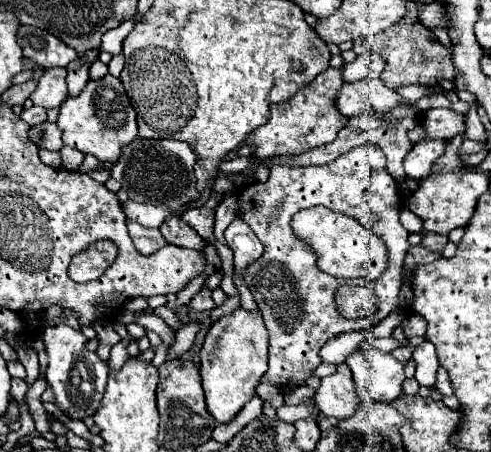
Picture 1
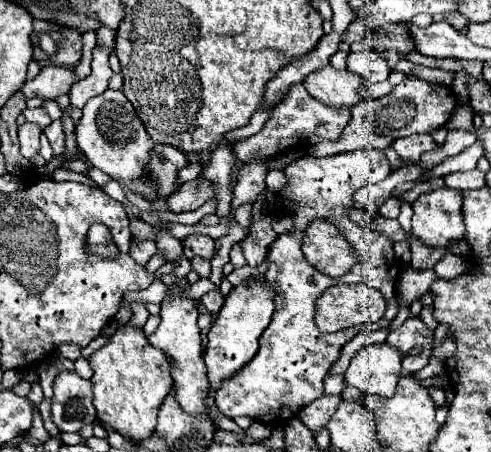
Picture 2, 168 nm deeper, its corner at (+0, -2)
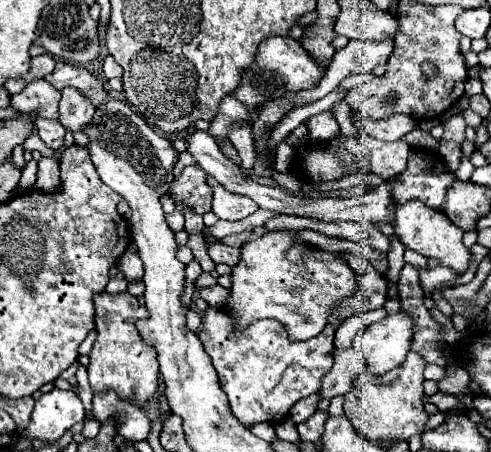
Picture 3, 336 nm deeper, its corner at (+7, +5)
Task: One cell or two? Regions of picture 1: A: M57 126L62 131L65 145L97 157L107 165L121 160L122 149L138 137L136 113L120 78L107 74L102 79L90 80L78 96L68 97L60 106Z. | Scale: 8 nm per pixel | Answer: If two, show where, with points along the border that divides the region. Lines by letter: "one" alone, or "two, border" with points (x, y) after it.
A: one

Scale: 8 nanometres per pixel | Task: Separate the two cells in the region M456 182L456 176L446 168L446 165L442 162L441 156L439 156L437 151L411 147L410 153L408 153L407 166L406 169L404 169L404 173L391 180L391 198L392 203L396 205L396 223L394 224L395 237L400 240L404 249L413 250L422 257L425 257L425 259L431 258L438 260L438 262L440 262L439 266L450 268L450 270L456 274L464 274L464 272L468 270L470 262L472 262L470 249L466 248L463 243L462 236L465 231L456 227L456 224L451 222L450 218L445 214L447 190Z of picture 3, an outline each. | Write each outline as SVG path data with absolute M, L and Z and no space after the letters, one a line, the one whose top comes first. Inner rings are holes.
M411 147L408 153L407 166L404 173L391 180L391 198L396 206L406 204L409 200L418 200L437 211L445 211L447 190L457 182L453 172L446 168L437 151Z
M409 200L406 204L395 206L395 208L395 237L400 240L404 249L413 250L425 259L438 260L439 266L450 268L456 274L464 274L468 270L472 262L472 254L463 243L462 236L465 231L456 227L445 211L433 210L418 200Z

